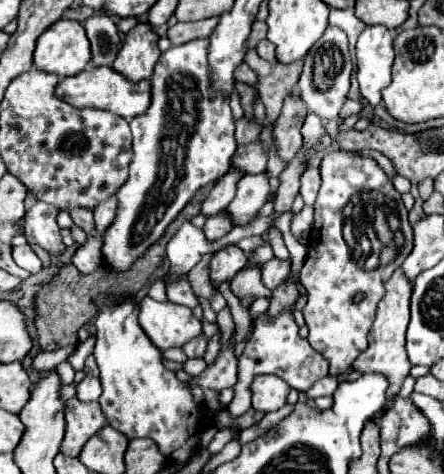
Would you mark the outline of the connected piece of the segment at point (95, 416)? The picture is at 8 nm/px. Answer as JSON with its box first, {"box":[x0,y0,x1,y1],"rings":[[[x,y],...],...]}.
{"box":[62,397,106,457],"rings":[[[72,397],[66,403],[66,435],[62,441],[62,453],[66,457],[78,457],[84,443],[104,427],[106,419],[98,401],[80,401]]]}

